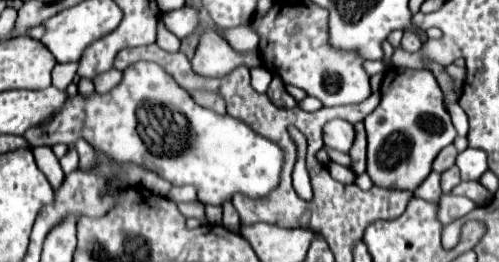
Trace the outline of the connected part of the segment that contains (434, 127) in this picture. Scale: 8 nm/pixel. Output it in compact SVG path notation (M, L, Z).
M390 67L382 81L380 105L364 119L368 133L368 169L374 185L414 191L432 171L436 155L456 139L444 107L444 95L428 69Z

